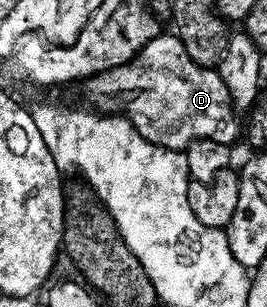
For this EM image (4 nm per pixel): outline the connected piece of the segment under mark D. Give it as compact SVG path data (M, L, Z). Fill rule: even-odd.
M160 35L154 37L152 41L145 46L126 65L118 65L109 71L101 71L96 77L90 78L86 82L87 97L96 110L102 111L108 115L118 111L126 116L128 121L133 123L133 127L145 139L149 139L154 145L160 145L166 149L186 150L190 138L196 141L202 137L213 139L217 143L225 143L229 146L236 144L235 140L241 137L241 121L237 116L237 110L231 103L231 96L221 79L218 68L204 67L193 63L177 35Z

